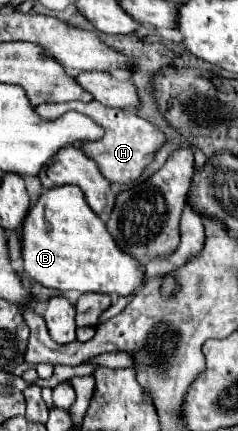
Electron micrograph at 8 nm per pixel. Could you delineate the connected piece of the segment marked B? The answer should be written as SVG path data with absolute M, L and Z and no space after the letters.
M73 185L43 191L19 233L23 237L25 273L43 287L129 297L145 283L139 261L117 247L105 223L87 207L85 197Z

